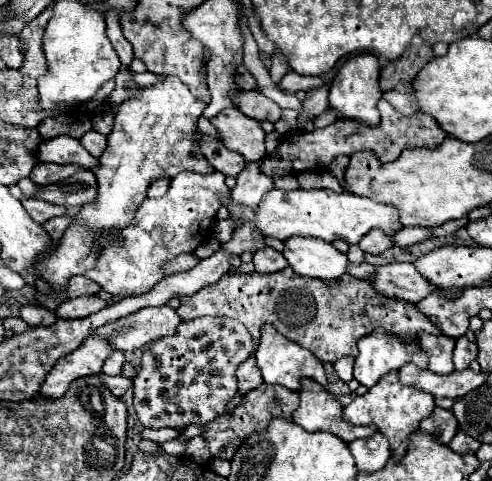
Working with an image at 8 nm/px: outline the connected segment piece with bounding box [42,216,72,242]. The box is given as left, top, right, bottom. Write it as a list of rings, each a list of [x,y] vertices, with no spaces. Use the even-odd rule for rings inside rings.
[[[60,216],[60,218],[50,218],[48,222],[44,222],[42,226],[44,226],[44,230],[50,234],[50,238],[54,240],[54,242],[58,242],[62,236],[64,236],[64,232],[66,232],[66,228],[70,226],[70,218],[68,216]]]

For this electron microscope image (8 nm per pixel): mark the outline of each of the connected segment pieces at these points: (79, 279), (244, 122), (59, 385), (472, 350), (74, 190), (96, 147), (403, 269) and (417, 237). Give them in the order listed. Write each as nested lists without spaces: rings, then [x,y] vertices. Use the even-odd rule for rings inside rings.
[[[72,276],[66,284],[66,298],[76,298],[82,294],[96,294],[100,290],[100,286],[96,282],[90,282],[86,276]]]
[[[226,108],[216,114],[212,124],[220,130],[224,146],[242,154],[248,162],[258,162],[266,156],[264,130],[254,118],[248,118],[238,108]]]
[[[90,336],[84,346],[76,348],[72,354],[60,358],[56,366],[52,368],[52,374],[48,374],[44,386],[40,388],[42,396],[50,398],[60,398],[72,380],[82,378],[82,376],[92,376],[102,372],[104,360],[114,352],[114,348],[106,342],[106,338],[100,336]]]
[[[466,336],[456,340],[456,348],[454,348],[454,366],[456,370],[466,370],[470,366],[472,360],[476,360],[476,344],[470,342]]]
[[[78,170],[76,174],[68,176],[68,180],[52,184],[52,186],[40,186],[36,198],[60,204],[60,206],[86,206],[96,202],[98,194],[98,182],[96,176],[90,170]]]
[[[90,130],[90,132],[86,132],[86,134],[80,138],[80,144],[82,144],[92,156],[100,158],[100,154],[106,150],[106,136]]]
[[[412,262],[376,266],[376,276],[372,278],[372,282],[380,294],[386,294],[388,298],[402,298],[408,302],[420,302],[436,288],[428,284],[426,278],[420,278],[420,272]]]
[[[405,226],[400,232],[397,232],[393,241],[399,247],[408,247],[415,243],[422,242],[432,237],[427,228],[419,226]]]

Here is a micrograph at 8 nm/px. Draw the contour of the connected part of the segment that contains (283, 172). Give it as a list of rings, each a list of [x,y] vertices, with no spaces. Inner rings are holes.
[[[384,98],[378,102],[378,110],[380,110],[380,124],[374,128],[364,128],[348,120],[336,120],[334,124],[320,128],[320,130],[316,128],[314,132],[302,132],[302,130],[292,132],[290,136],[284,138],[284,142],[278,146],[276,152],[268,154],[262,160],[260,164],[262,174],[274,180],[278,176],[296,176],[308,170],[328,170],[334,158],[342,154],[350,156],[356,150],[370,150],[378,156],[382,164],[386,164],[386,162],[396,160],[402,150],[420,148],[420,146],[436,150],[448,136],[444,134],[444,130],[440,130],[440,124],[430,114],[416,112],[412,116],[404,116]]]

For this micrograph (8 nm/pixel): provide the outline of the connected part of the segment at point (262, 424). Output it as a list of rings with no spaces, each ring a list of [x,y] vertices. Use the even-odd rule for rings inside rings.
[[[262,384],[254,390],[250,390],[244,400],[228,414],[222,414],[220,418],[214,418],[212,422],[204,424],[204,432],[202,438],[208,444],[208,450],[212,454],[212,458],[222,458],[222,460],[232,460],[232,456],[236,454],[236,450],[242,446],[244,438],[248,438],[254,432],[262,432],[268,428],[268,424],[274,418],[284,418],[284,420],[292,420],[292,412],[296,410],[300,398],[298,392],[290,392],[284,386],[270,386],[270,384]]]

